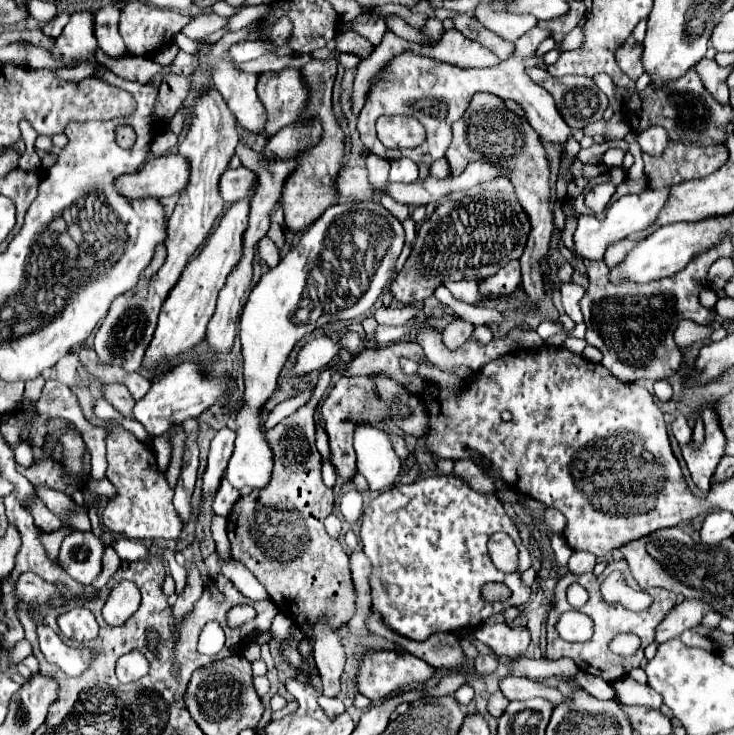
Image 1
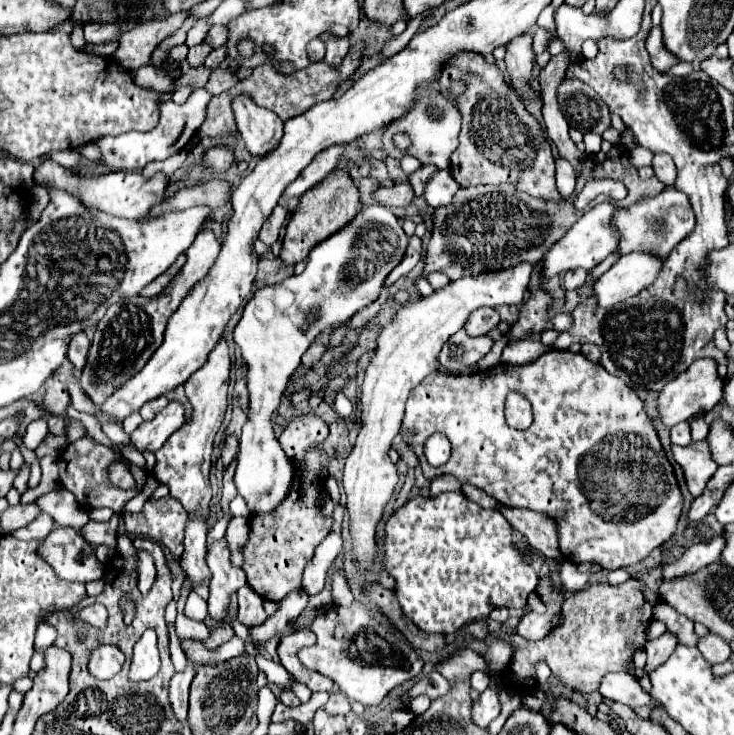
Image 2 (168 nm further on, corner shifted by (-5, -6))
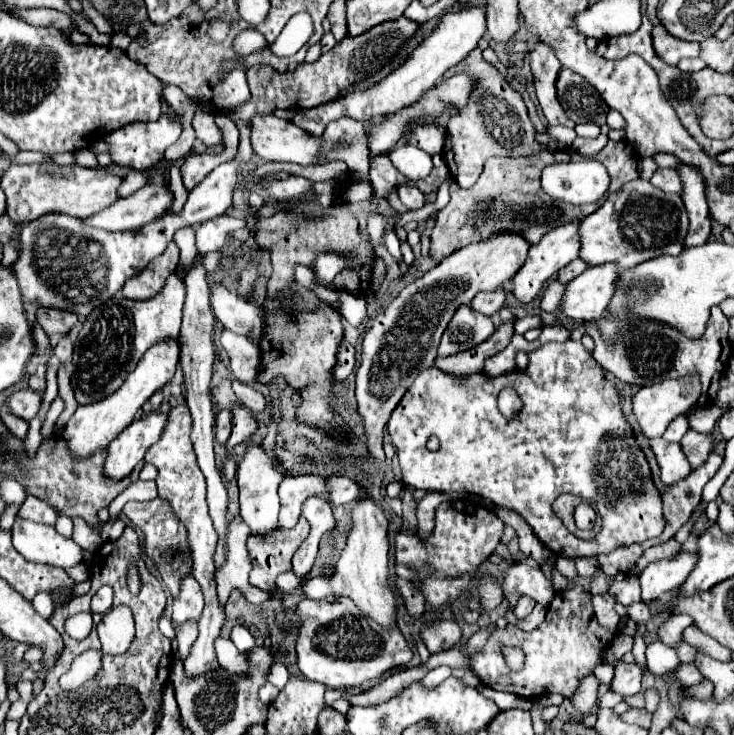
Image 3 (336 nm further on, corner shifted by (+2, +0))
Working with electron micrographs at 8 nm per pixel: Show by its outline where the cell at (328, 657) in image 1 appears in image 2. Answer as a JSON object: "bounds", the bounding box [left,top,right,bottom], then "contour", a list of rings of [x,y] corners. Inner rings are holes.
{"bounds":[324,691,350,715],"contour":[[[334,691],[334,693],[330,693],[330,701],[326,703],[324,711],[328,715],[348,715],[350,713],[350,703],[348,703],[346,695],[342,695],[340,691]]]}

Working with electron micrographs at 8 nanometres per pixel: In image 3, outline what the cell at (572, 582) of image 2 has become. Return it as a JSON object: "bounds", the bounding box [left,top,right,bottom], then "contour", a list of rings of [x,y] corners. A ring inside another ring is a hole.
{"bounds":[575,559,599,579],"contour":[[[575,559],[575,565],[577,565],[577,575],[581,579],[593,579],[599,571],[599,563],[595,559]]]}

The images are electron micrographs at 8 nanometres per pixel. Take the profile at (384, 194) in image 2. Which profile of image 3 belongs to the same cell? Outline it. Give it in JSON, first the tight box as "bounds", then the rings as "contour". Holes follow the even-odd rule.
{"bounds":[397,183,425,209],"contour":[[[407,183],[399,185],[397,195],[407,209],[421,209],[425,205],[425,195],[415,185],[407,185]]]}

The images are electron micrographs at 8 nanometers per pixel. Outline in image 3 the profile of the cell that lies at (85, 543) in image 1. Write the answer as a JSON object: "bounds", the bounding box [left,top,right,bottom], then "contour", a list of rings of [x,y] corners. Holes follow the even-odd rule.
{"bounds":[13,519,85,569],"contour":[[[17,519],[13,525],[13,547],[27,557],[27,561],[47,563],[61,569],[69,569],[85,561],[83,549],[73,539],[59,535],[51,525],[23,519]]]}

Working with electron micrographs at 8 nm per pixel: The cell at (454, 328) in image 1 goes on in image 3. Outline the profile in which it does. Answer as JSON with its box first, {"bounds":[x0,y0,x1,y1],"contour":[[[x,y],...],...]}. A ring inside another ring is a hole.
{"bounds":[471,289,505,317],"contour":[[[497,289],[497,291],[491,291],[491,293],[477,293],[475,299],[471,301],[471,309],[491,317],[493,313],[497,313],[503,307],[503,301],[505,301],[503,289]]]}

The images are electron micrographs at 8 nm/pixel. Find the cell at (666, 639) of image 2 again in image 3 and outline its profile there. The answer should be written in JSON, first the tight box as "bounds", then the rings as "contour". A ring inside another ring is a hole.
{"bounds":[611,663,645,695],"contour":[[[619,663],[615,667],[615,679],[611,683],[611,691],[621,695],[637,695],[641,691],[641,679],[645,669],[637,663]]]}

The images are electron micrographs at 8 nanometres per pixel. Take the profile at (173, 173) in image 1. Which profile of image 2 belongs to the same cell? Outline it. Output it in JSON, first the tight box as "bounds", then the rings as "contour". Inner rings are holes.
{"bounds":[34,159,168,219],"contour":[[[48,159],[36,167],[34,183],[42,185],[46,189],[68,191],[70,195],[80,199],[80,203],[86,209],[98,209],[98,211],[104,211],[104,213],[110,213],[110,215],[122,217],[122,219],[138,219],[138,215],[144,215],[144,211],[150,211],[150,207],[154,207],[154,203],[158,203],[158,199],[164,199],[168,179],[160,173],[154,175],[152,179],[146,179],[140,173],[124,173],[124,171],[108,173],[108,175],[94,177],[94,179],[84,179],[74,169],[66,169]]]}

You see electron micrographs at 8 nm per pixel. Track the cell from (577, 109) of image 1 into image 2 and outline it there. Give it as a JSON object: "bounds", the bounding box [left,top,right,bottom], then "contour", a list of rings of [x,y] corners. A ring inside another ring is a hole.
{"bounds":[558,79,610,133],"contour":[[[564,79],[558,87],[562,113],[570,127],[580,131],[604,133],[610,127],[610,113],[600,95],[580,79]]]}

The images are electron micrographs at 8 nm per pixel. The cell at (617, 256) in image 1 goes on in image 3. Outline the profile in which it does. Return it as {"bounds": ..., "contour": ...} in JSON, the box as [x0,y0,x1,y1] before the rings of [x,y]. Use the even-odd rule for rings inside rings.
{"bounds":[541,281,565,313],"contour":[[[551,281],[547,291],[543,293],[543,299],[541,299],[541,309],[547,311],[547,313],[555,313],[555,309],[559,307],[559,303],[563,301],[565,297],[565,285],[559,283],[559,281]]]}

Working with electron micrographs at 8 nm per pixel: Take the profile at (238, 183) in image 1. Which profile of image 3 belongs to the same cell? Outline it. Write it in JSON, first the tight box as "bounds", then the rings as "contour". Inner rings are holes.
{"bounds":[87,185,173,231],"contour":[[[145,185],[131,197],[119,199],[111,207],[103,209],[103,213],[89,217],[87,223],[107,231],[137,229],[165,215],[171,205],[173,193],[167,189],[167,185]]]}

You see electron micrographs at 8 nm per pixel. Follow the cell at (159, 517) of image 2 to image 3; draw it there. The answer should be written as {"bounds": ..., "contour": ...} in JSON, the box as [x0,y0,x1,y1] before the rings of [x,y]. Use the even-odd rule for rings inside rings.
{"bounds":[123,499,191,597],"contour":[[[153,499],[147,503],[127,503],[123,507],[123,515],[137,527],[143,531],[145,535],[145,551],[149,555],[149,559],[157,565],[161,579],[165,581],[167,589],[171,591],[173,597],[177,597],[179,593],[179,579],[187,573],[191,573],[191,565],[189,565],[189,547],[187,547],[187,531],[183,527],[183,523],[175,517],[175,513],[171,513],[171,507],[167,505],[167,501],[163,499]]]}

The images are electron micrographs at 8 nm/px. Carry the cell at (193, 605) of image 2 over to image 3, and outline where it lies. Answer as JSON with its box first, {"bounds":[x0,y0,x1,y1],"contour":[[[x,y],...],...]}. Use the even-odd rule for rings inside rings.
{"bounds":[173,621,197,659],"contour":[[[187,621],[187,625],[173,625],[173,629],[175,629],[175,635],[177,635],[175,639],[177,639],[181,659],[185,659],[189,655],[193,641],[197,639],[197,621]]]}

